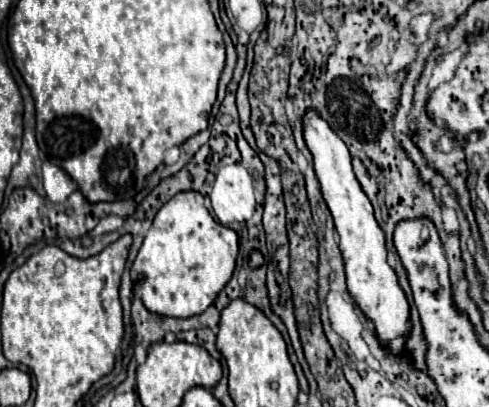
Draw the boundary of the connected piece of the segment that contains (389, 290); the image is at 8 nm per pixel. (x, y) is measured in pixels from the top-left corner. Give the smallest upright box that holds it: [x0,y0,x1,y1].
[304,109,410,355]

